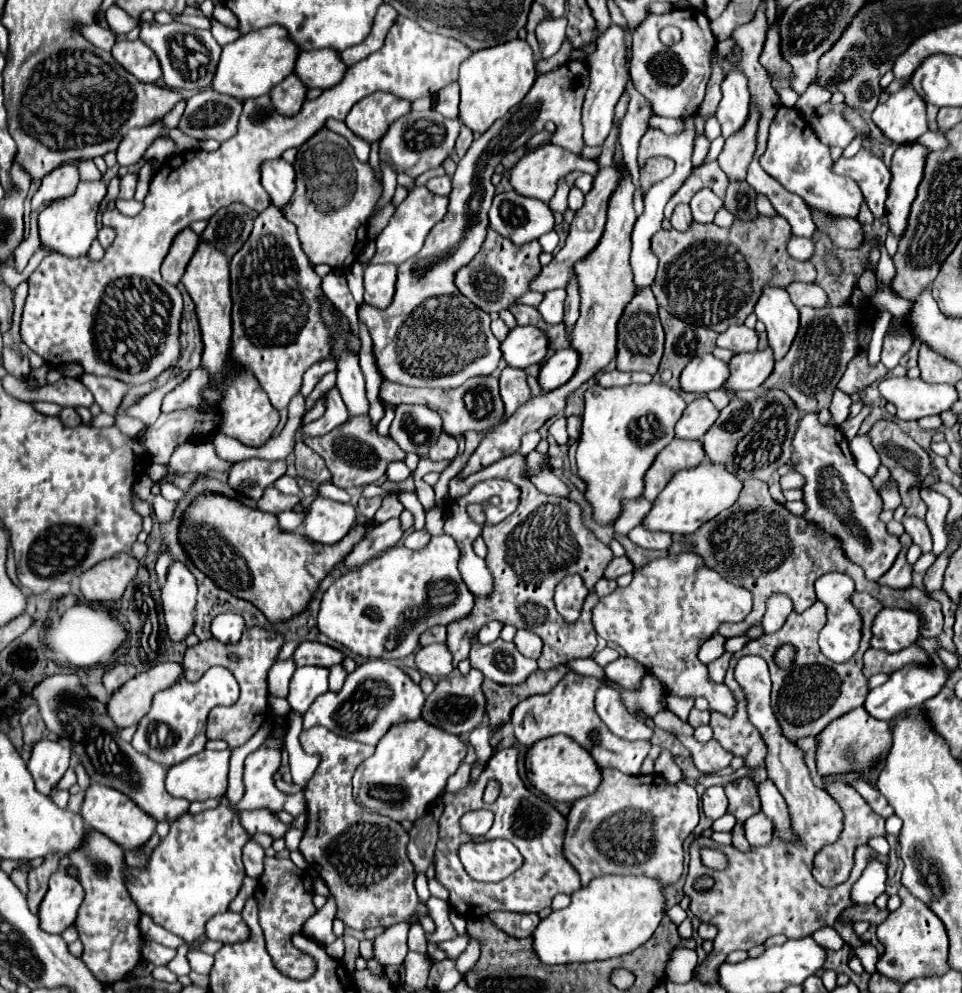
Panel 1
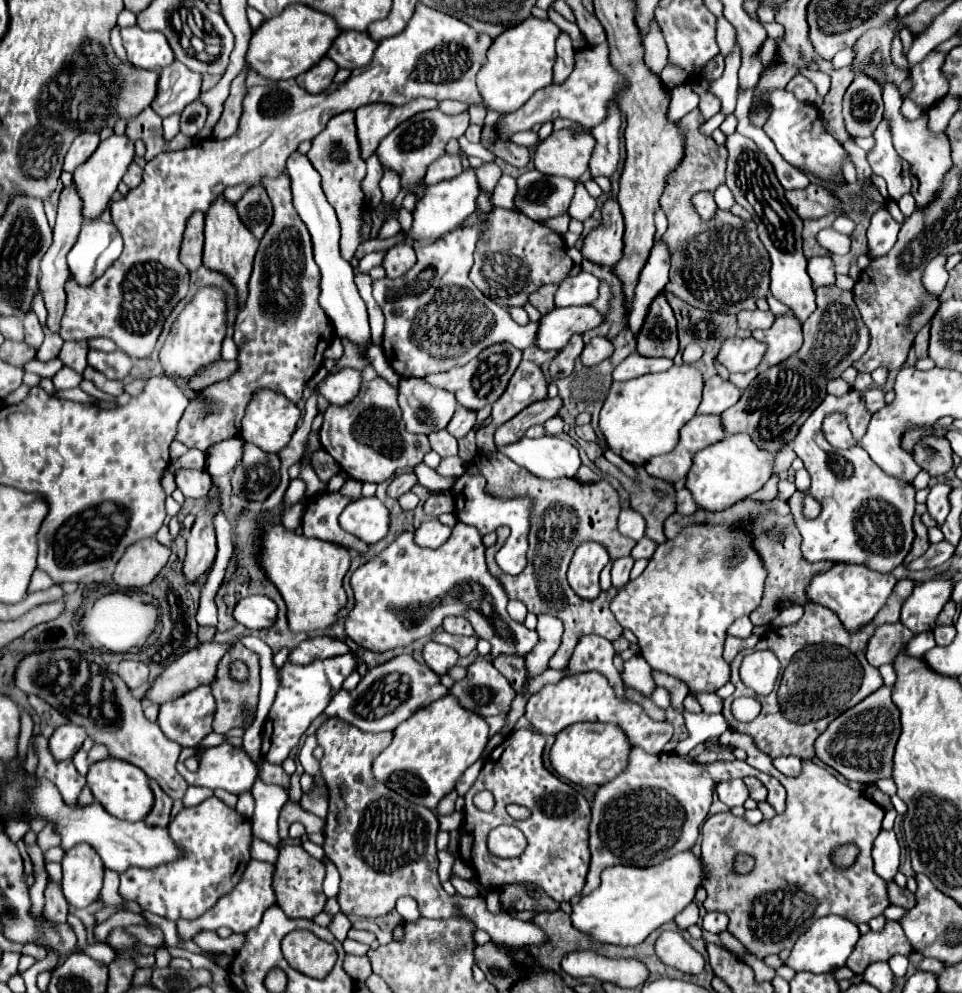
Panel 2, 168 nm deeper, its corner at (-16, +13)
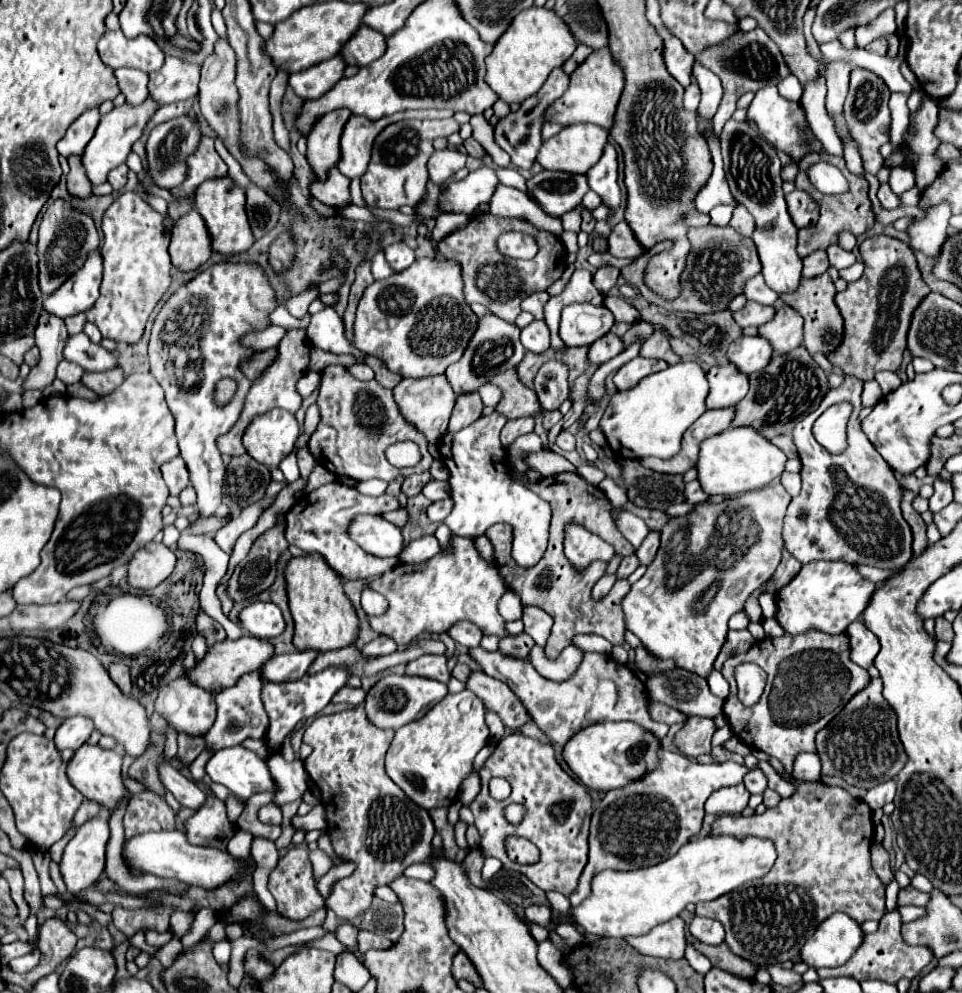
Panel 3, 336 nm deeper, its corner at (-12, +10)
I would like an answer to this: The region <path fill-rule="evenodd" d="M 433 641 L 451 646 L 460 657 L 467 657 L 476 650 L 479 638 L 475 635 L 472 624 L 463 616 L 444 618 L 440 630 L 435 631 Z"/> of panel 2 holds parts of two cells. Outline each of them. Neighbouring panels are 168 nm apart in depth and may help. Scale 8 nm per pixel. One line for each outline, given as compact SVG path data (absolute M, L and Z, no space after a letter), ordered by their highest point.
M448 616L444 618L440 630L447 632L447 634L460 636L475 635L472 624L463 616Z
M443 630L435 631L435 634L432 636L433 641L436 641L440 644L445 644L451 646L453 650L457 651L457 654L460 657L467 657L471 652L476 650L476 647L479 642L479 638L476 635L473 636L460 636L447 634Z

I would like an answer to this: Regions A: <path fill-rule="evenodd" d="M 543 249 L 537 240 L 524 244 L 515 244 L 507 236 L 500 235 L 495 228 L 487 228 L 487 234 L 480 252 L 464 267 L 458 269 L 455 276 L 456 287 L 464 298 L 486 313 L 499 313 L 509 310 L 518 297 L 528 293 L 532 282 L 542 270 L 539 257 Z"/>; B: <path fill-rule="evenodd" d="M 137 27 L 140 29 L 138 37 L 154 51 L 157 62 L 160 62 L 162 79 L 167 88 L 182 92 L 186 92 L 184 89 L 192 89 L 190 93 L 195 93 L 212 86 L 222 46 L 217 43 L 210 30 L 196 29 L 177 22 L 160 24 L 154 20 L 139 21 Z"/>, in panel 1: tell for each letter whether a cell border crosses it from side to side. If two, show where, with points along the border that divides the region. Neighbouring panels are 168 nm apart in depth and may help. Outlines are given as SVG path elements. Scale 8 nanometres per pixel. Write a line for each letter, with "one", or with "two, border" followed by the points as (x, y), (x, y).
A: one
B: one

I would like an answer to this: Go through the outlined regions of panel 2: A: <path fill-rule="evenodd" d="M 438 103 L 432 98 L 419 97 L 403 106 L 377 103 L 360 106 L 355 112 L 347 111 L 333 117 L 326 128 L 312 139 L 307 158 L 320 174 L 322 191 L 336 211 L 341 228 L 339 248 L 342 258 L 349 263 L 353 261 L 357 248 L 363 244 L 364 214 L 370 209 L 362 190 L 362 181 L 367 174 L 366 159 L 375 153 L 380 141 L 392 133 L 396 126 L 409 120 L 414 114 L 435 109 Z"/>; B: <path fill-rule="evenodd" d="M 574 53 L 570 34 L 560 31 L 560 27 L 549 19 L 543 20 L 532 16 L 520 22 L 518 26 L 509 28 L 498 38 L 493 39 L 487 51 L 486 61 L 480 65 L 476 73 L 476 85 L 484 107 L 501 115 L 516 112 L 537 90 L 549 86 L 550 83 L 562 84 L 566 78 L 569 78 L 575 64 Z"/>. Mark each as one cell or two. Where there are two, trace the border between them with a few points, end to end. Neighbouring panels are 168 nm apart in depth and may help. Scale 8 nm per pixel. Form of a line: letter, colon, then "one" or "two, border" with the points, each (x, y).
A: two, border (354, 112), (360, 153), (365, 159)
B: two, border (560, 31), (554, 45), (556, 56), (552, 70), (553, 82)

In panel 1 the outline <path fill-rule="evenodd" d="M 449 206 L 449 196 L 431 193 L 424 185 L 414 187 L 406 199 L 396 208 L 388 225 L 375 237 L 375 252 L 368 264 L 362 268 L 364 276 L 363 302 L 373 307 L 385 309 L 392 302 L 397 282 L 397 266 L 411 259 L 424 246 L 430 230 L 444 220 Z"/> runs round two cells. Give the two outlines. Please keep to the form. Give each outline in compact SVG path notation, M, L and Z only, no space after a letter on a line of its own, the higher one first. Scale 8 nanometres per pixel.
M424 185L412 188L406 199L396 208L388 225L375 237L375 252L368 265L391 263L400 266L404 261L414 257L424 246L430 230L444 220L448 206L449 196L433 194Z
M371 264L362 268L364 276L363 302L373 307L385 309L392 302L397 282L397 265Z

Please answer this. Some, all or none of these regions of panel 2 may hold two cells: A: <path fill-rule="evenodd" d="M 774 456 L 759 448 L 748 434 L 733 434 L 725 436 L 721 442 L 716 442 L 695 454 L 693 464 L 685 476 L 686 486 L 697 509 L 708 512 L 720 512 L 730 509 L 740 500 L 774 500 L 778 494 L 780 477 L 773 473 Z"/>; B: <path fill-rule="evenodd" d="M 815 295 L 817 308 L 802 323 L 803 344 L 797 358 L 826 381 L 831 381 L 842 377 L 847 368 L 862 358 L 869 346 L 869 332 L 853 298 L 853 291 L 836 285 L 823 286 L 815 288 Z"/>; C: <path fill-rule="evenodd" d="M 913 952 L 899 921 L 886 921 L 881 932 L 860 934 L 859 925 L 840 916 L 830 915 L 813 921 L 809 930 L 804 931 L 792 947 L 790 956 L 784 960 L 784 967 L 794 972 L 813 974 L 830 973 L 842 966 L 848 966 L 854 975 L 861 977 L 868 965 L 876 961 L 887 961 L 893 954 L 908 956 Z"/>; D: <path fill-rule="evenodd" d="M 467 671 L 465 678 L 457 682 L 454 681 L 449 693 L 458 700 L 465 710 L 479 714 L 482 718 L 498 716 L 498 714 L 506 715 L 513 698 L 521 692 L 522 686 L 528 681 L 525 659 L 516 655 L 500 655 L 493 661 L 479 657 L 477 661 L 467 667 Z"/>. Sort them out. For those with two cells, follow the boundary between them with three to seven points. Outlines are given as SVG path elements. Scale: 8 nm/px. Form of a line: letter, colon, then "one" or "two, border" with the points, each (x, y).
A: two, border (773, 473), (756, 491), (747, 497)
B: one
C: two, border (861, 934), (846, 958), (846, 964)
D: two, border (493, 661), (493, 666), (517, 692)

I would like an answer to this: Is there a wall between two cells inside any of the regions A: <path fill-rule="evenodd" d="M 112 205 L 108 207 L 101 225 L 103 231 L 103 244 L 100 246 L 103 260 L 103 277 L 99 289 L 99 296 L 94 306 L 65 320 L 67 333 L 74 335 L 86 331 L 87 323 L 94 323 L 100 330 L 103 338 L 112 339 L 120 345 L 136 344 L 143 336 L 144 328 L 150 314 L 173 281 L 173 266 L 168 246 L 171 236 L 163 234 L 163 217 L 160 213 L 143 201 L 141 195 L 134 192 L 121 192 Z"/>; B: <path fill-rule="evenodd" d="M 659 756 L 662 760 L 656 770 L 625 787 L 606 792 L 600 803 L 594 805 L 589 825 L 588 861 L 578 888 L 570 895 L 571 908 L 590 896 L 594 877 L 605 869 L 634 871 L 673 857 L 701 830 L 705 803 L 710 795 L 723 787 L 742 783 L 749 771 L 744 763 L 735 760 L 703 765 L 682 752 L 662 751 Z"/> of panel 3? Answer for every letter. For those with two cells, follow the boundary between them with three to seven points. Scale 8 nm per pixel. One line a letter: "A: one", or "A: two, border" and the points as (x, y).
A: one
B: one

